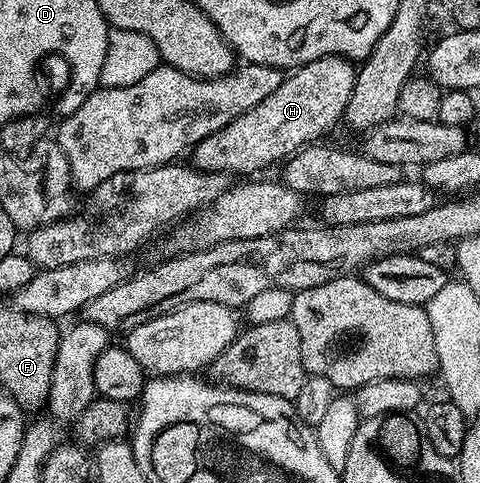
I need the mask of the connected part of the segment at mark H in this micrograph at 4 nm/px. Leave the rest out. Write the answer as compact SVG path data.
M321 57L307 65L293 70L289 75L283 76L280 87L268 95L268 99L256 103L252 111L232 119L228 127L208 135L199 145L192 150L192 164L202 173L248 173L244 175L256 175L260 169L266 169L269 165L277 166L285 162L305 145L312 145L323 140L322 137L337 121L341 122L346 115L348 99L352 99L352 87L356 83L355 62L346 60L345 57Z

